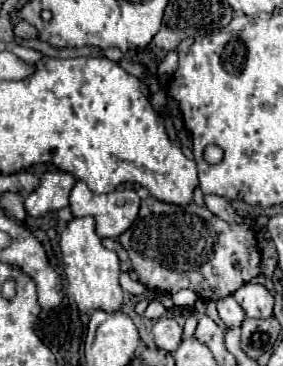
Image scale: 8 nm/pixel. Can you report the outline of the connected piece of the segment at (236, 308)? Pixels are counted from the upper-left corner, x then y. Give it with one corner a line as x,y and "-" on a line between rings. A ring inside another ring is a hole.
225,296
217,302
217,310
219,310
219,318
223,320
225,328
235,328
241,326
245,312
243,308
237,304
237,300
233,296

